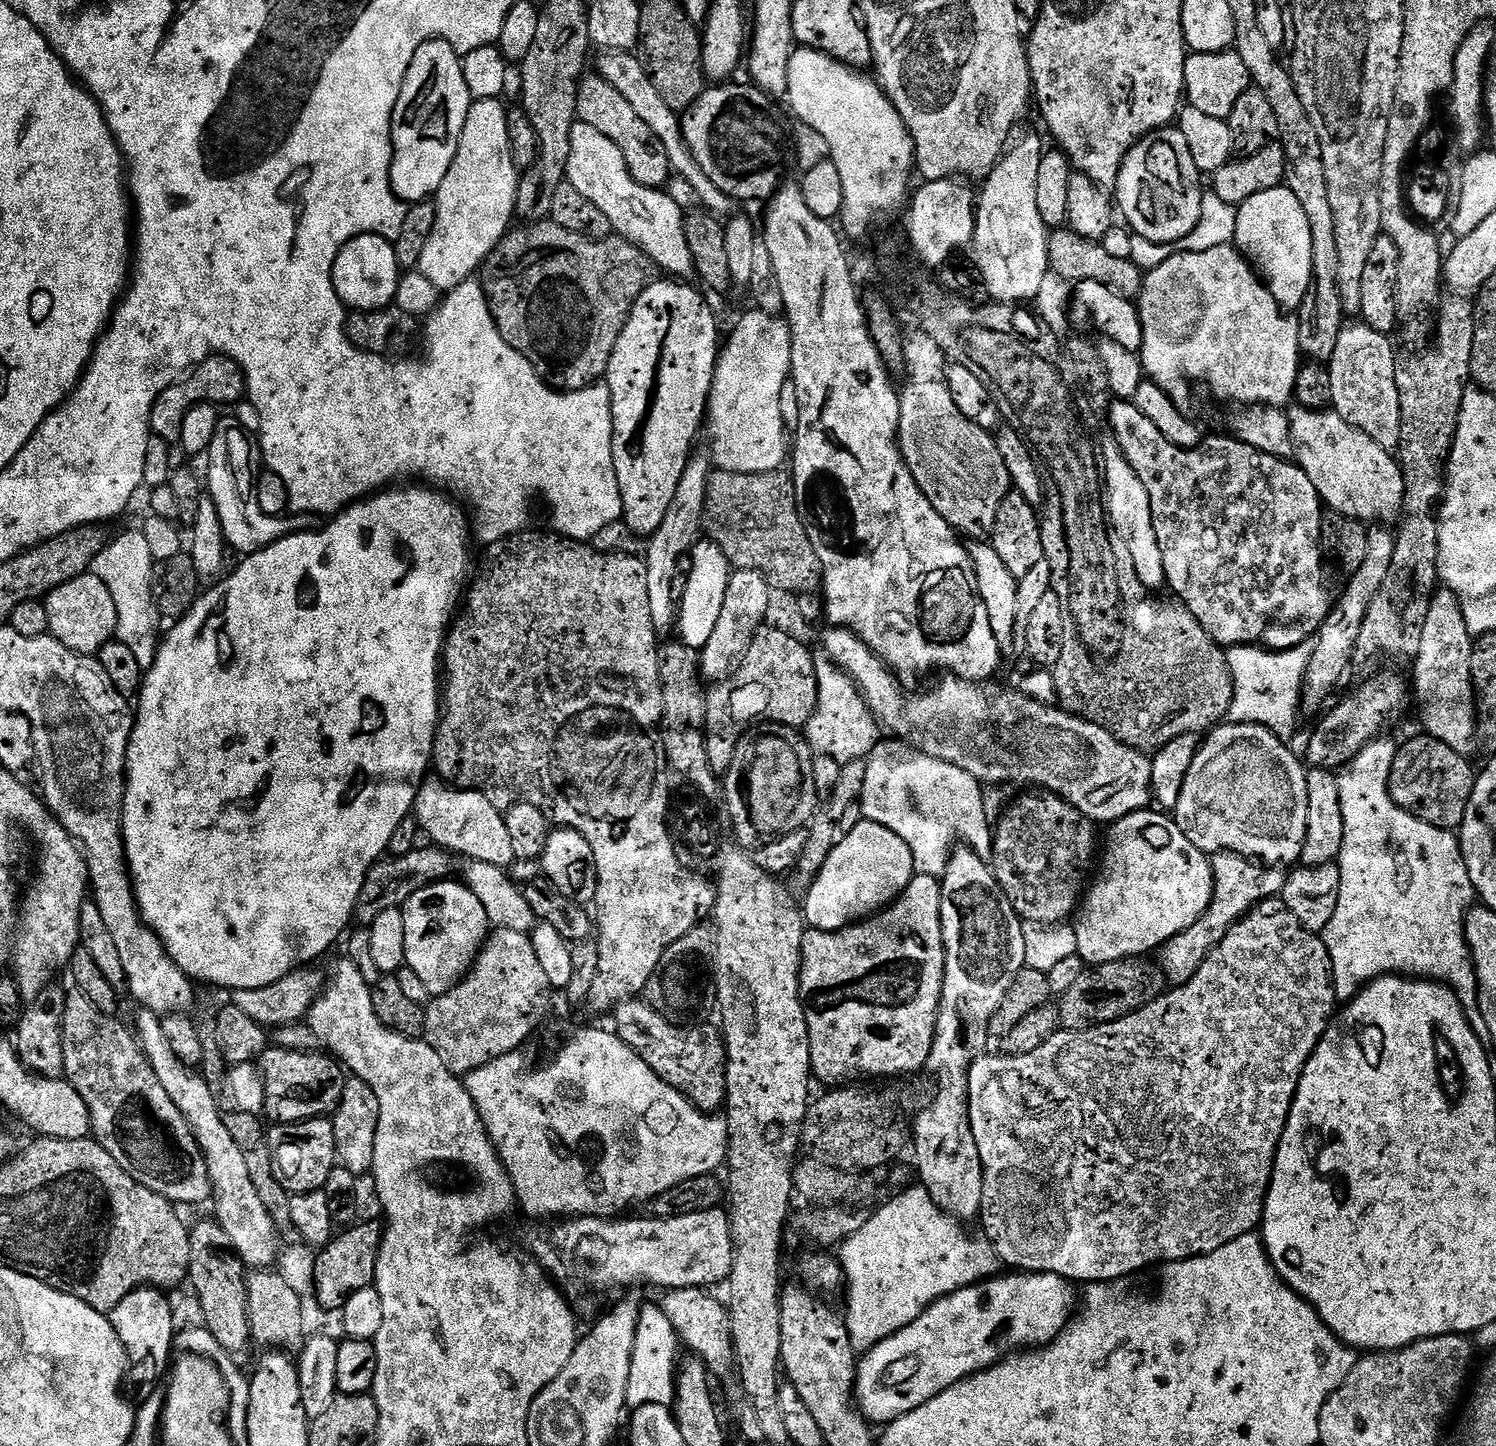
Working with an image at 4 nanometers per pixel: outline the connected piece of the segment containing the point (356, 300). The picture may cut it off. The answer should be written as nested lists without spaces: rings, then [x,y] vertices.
[[[365,232],[354,237],[338,254],[332,277],[336,279],[340,299],[353,309],[386,308],[396,299],[402,277],[400,253],[397,245],[384,236],[387,235]]]

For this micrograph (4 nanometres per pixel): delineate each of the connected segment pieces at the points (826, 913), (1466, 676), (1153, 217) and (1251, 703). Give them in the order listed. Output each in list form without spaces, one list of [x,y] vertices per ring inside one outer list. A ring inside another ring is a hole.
[[[865,818],[858,826],[854,826],[854,830],[844,833],[842,842],[838,843],[837,848],[827,858],[819,875],[811,881],[812,889],[809,890],[808,897],[802,900],[802,911],[807,923],[813,929],[833,932],[839,928],[847,928],[861,918],[889,907],[897,896],[904,893],[906,886],[917,872],[917,853],[908,840],[903,838],[895,828],[882,824],[879,820]]]
[[[1444,590],[1433,599],[1432,608],[1429,610],[1429,617],[1426,618],[1425,634],[1422,636],[1421,652],[1414,660],[1416,665],[1416,688],[1414,684],[1414,696],[1420,699],[1420,708],[1424,711],[1424,728],[1423,731],[1429,736],[1434,736],[1447,744],[1455,744],[1457,746],[1465,746],[1473,739],[1474,741],[1478,736],[1478,691],[1477,691],[1477,676],[1473,672],[1473,649],[1474,649],[1474,633],[1468,627],[1468,619],[1464,616],[1464,609],[1461,601],[1457,599],[1451,591]]]
[[[1176,126],[1159,128],[1149,136],[1143,136],[1128,152],[1127,159],[1120,171],[1118,204],[1121,209],[1136,212],[1148,223],[1142,235],[1156,243],[1177,243],[1186,238],[1200,225],[1200,217],[1204,215],[1204,197],[1206,189],[1200,185],[1200,168],[1194,145],[1187,131],[1179,132]]]
[[[1305,642],[1296,648],[1283,650],[1269,650],[1264,646],[1232,646],[1227,649],[1228,665],[1232,670],[1235,690],[1232,708],[1227,719],[1233,724],[1263,724],[1277,734],[1285,734],[1296,724],[1296,715],[1302,709],[1302,693],[1304,690],[1304,676],[1308,673],[1308,663],[1312,658],[1313,645]]]

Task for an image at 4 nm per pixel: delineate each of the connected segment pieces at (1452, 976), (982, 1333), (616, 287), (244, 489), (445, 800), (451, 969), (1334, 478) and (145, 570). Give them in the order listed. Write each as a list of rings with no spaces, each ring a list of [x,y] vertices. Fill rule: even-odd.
[[[1388,739],[1370,741],[1340,776],[1347,834],[1344,850],[1338,857],[1342,874],[1340,894],[1334,918],[1326,929],[1332,949],[1336,995],[1351,998],[1365,984],[1389,974],[1423,974],[1449,982],[1462,994],[1477,991],[1478,969],[1466,931],[1466,909],[1473,903],[1474,877],[1468,869],[1465,849],[1455,831],[1424,820],[1396,801],[1390,785],[1398,744]]]
[[[1027,1271],[1013,1276],[997,1274],[951,1292],[901,1332],[867,1349],[858,1364],[857,1391],[868,1399],[869,1417],[887,1426],[967,1376],[999,1364],[1005,1356],[1056,1339],[1077,1311],[1077,1285],[1056,1272]]]
[[[551,218],[520,227],[524,228],[513,227],[490,257],[490,303],[496,324],[509,340],[519,342],[525,349],[533,348],[538,355],[557,364],[572,379],[573,389],[589,387],[608,375],[614,346],[618,346],[618,338],[634,306],[650,283],[649,256],[640,245],[623,235],[597,238],[557,224]]]
[[[244,412],[241,416],[225,415],[212,439],[210,457],[213,464],[206,468],[206,484],[224,523],[227,543],[249,554],[278,542],[283,536],[309,531],[313,527],[311,513],[298,512],[292,514],[296,516],[288,517],[288,514],[267,512],[262,506],[260,477],[266,471],[266,448],[263,443],[260,445],[260,432],[256,429],[259,424],[259,418],[252,412]]]
[[[436,784],[428,793],[423,793],[424,812],[445,832],[453,836],[460,844],[472,848],[472,856],[487,860],[493,864],[508,866],[514,856],[513,838],[508,828],[508,821],[503,811],[496,809],[496,804],[487,796],[484,790],[472,786],[452,786]],[[484,791],[484,792],[476,792]]]
[[[456,878],[418,890],[406,904],[410,952],[415,962],[426,965],[430,974],[435,974],[445,985],[463,980],[490,935],[487,907],[485,897],[477,889],[464,882],[459,884]]]
[[[1300,406],[1299,409],[1295,413],[1294,411],[1291,413],[1291,425],[1292,425],[1292,435],[1295,437],[1295,443],[1305,448],[1306,451],[1299,453],[1298,460],[1299,463],[1303,466],[1305,470],[1308,471],[1308,477],[1312,479],[1314,482],[1314,486],[1318,490],[1318,494],[1320,495],[1321,501],[1329,509],[1333,511],[1338,511],[1346,514],[1347,516],[1355,516],[1357,520],[1362,520],[1365,522],[1388,522],[1391,516],[1399,517],[1401,513],[1405,511],[1405,481],[1404,481],[1404,469],[1397,457],[1395,455],[1392,456],[1387,452],[1386,449],[1383,448],[1382,445],[1379,444],[1378,441],[1375,440],[1373,433],[1371,431],[1365,430],[1359,426],[1357,426],[1347,415],[1341,414],[1339,411],[1332,412],[1333,410],[1313,410],[1307,406]]]
[[[132,530],[116,537],[92,563],[93,575],[100,576],[112,585],[121,609],[120,625],[138,638],[148,638],[160,628],[162,618],[158,596],[154,594],[155,551],[151,537],[144,531]]]

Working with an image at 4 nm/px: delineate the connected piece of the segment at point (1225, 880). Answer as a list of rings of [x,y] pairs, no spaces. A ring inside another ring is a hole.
[[[1239,852],[1215,853],[1214,871],[1216,874],[1216,889],[1212,892],[1212,904],[1186,930],[1182,930],[1168,943],[1163,945],[1164,960],[1162,967],[1167,983],[1179,986],[1186,983],[1202,966],[1207,956],[1220,945],[1226,934],[1246,913],[1252,911],[1262,900],[1271,900],[1283,893],[1286,876],[1279,867],[1269,866],[1264,862],[1253,862],[1249,857]]]

